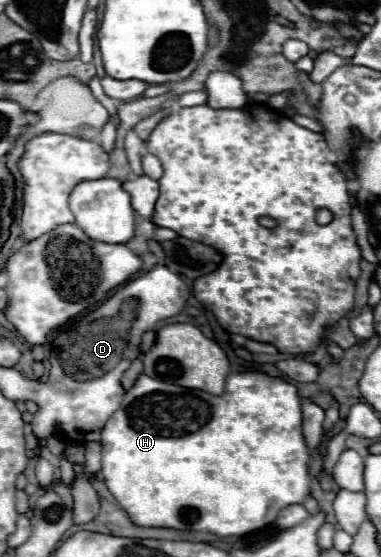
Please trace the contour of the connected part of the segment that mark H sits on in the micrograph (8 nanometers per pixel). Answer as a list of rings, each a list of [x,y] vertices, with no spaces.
[[[258,370],[248,372],[234,372],[228,376],[226,390],[220,396],[208,394],[204,390],[188,390],[164,380],[148,378],[146,374],[140,374],[136,384],[126,390],[122,406],[112,414],[112,418],[102,428],[102,476],[116,498],[116,502],[128,512],[134,524],[138,526],[156,526],[156,528],[178,528],[178,530],[196,530],[196,532],[210,532],[216,536],[244,536],[254,530],[260,530],[268,524],[272,524],[278,516],[278,512],[290,504],[302,504],[306,496],[310,494],[310,448],[306,446],[304,434],[302,434],[302,398],[298,396],[296,384],[288,382],[286,378],[278,376],[272,378]]]

